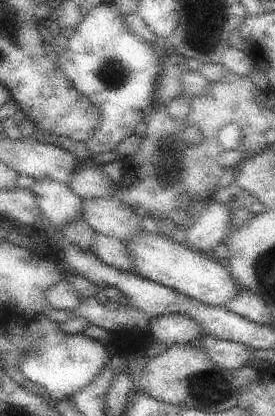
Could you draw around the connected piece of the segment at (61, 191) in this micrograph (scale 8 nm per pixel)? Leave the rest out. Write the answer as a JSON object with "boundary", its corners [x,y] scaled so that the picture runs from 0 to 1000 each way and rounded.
{"boundary":[[[138,428],[102,452],[135,483],[160,524],[175,524],[211,550],[229,550],[269,529],[302,522],[302,478],[236,440]]]}

